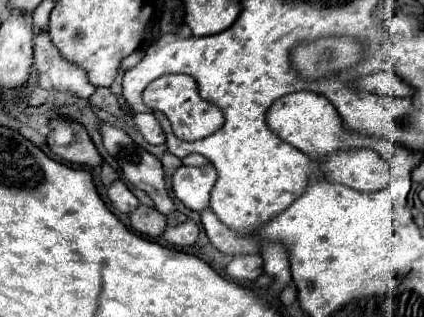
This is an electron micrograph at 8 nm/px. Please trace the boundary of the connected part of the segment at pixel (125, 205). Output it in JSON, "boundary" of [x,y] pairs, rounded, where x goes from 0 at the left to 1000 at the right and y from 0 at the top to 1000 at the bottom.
{"boundary":[[[271,571],[262,590],[252,590],[252,621],[257,621],[262,647],[295,678],[304,678],[314,659],[328,653],[328,628],[309,609],[300,577],[290,577],[290,571]]]}

